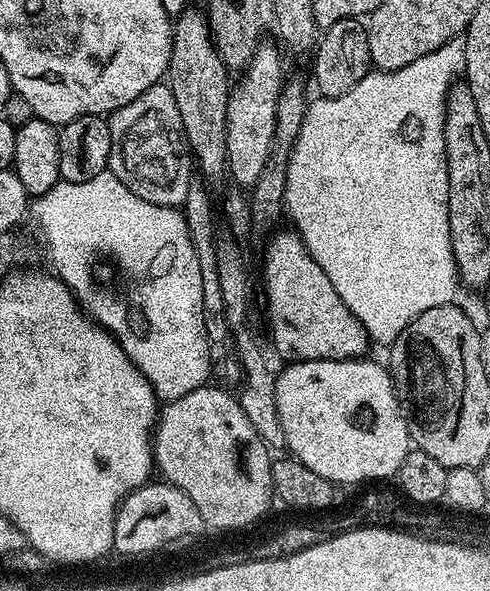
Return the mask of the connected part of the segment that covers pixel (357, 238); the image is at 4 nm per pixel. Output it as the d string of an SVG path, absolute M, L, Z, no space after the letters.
M455 39L444 43L438 50L415 59L399 70L371 71L366 78L352 91L344 95L327 100L326 109L330 113L342 113L342 121L346 124L346 137L350 141L306 141L299 139L294 143L294 150L290 153L290 165L286 168L286 199L284 213L296 230L306 249L320 267L324 267L324 275L332 279L332 287L336 287L336 295L344 299L344 307L356 315L356 319L366 328L366 336L371 342L379 341L382 347L389 347L391 343L416 319L416 315L424 315L432 307L449 305L455 300L454 292L460 289L458 268L452 255L452 239L448 231L448 163L446 162L446 148L444 147L444 123L446 122L446 107L448 94L455 84L454 76L461 74L466 67L465 40Z

